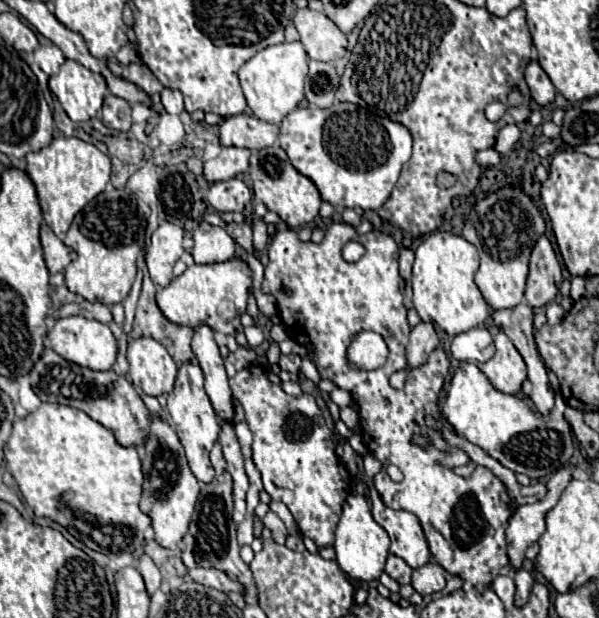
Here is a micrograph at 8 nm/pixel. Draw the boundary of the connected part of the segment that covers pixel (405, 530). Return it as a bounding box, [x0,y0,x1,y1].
[368,481,430,569]

